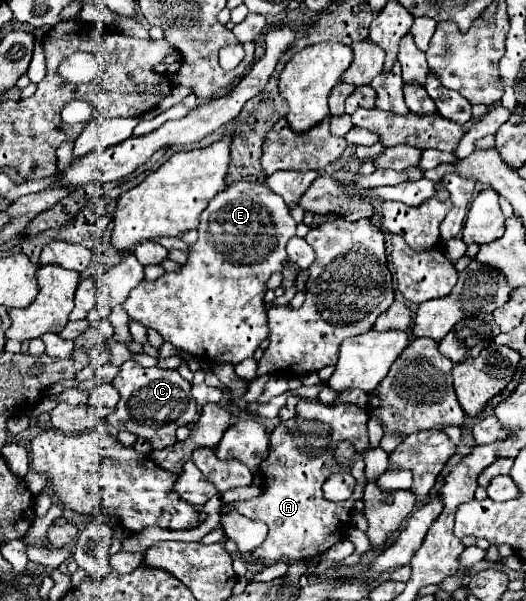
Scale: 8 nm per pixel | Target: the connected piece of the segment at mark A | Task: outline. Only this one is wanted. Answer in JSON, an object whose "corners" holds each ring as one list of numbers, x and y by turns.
{"corners":[[303,397,295,413,295,429,285,431,279,423,269,437,269,455,261,463,265,489,251,501,229,503,225,509,235,509,249,519,259,519,269,527,269,535,253,557,261,559,265,567,279,563,283,557,287,563,311,559,325,553,331,545,343,539,349,521,353,501,331,503,323,497,321,485,331,471,345,469,333,461,333,449,337,441,355,441,355,447,365,451,369,447,367,437,367,411,361,411,351,403,323,403,319,399]]}

